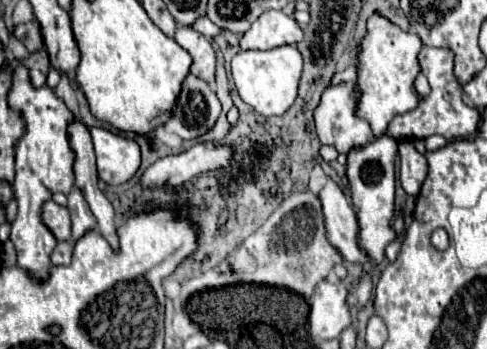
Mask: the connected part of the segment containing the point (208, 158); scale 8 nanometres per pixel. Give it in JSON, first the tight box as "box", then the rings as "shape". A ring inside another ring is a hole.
{"box":[141,142,233,188],"shape":[[[197,142],[181,154],[157,160],[153,166],[145,170],[141,182],[145,188],[159,184],[179,186],[207,170],[229,168],[231,160],[233,160],[233,144]]]}

